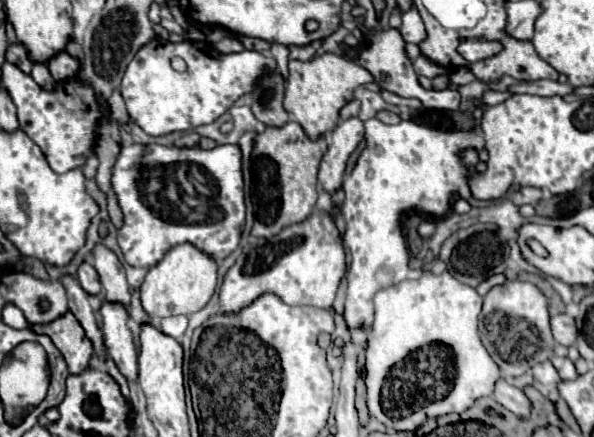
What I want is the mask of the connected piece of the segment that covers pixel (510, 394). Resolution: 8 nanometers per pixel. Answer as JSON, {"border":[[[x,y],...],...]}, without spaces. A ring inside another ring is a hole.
{"border":[[[498,380],[496,382],[496,388],[494,388],[492,398],[500,406],[504,406],[506,410],[518,414],[520,418],[528,418],[528,414],[530,414],[530,404],[528,404],[528,398],[524,396],[524,392],[520,388],[516,388],[516,386],[510,386],[504,380]]]}

